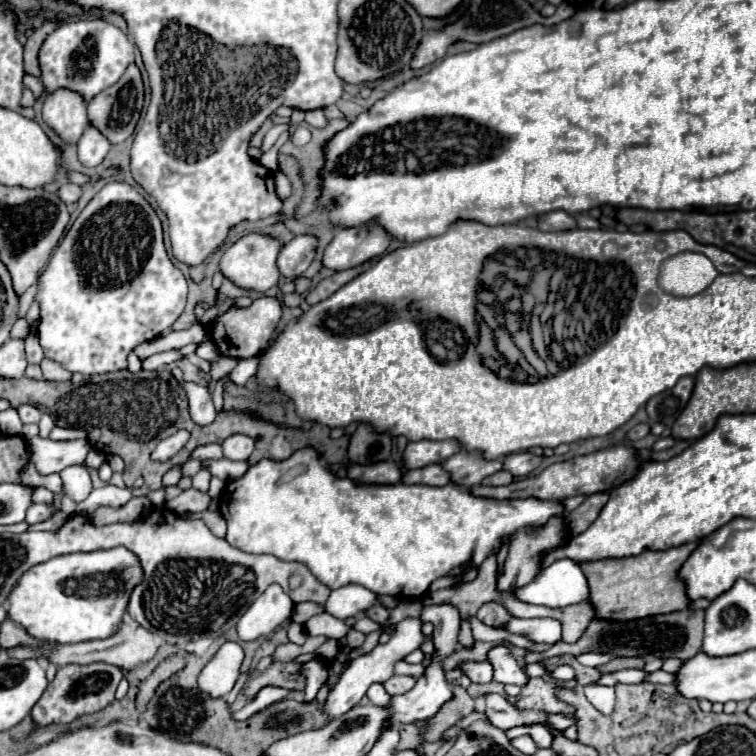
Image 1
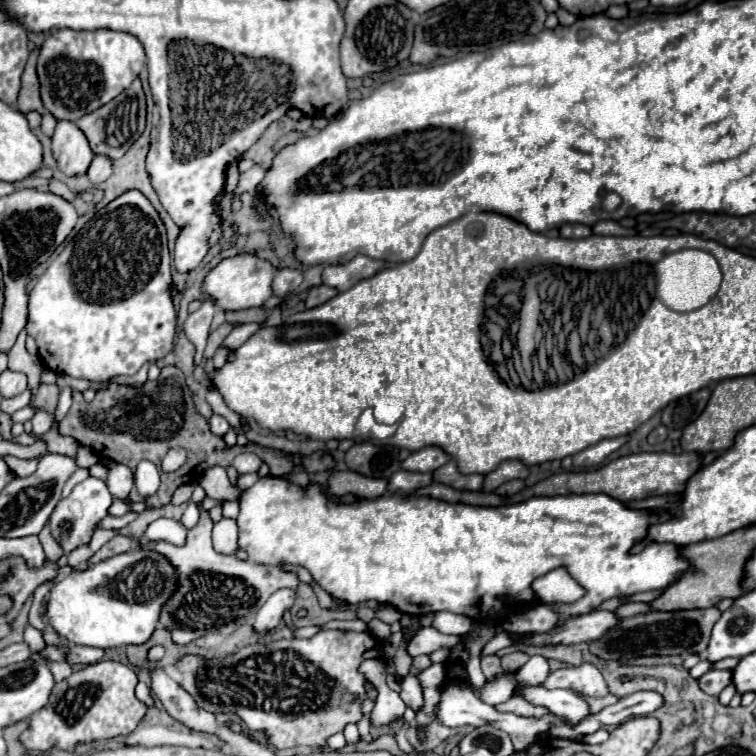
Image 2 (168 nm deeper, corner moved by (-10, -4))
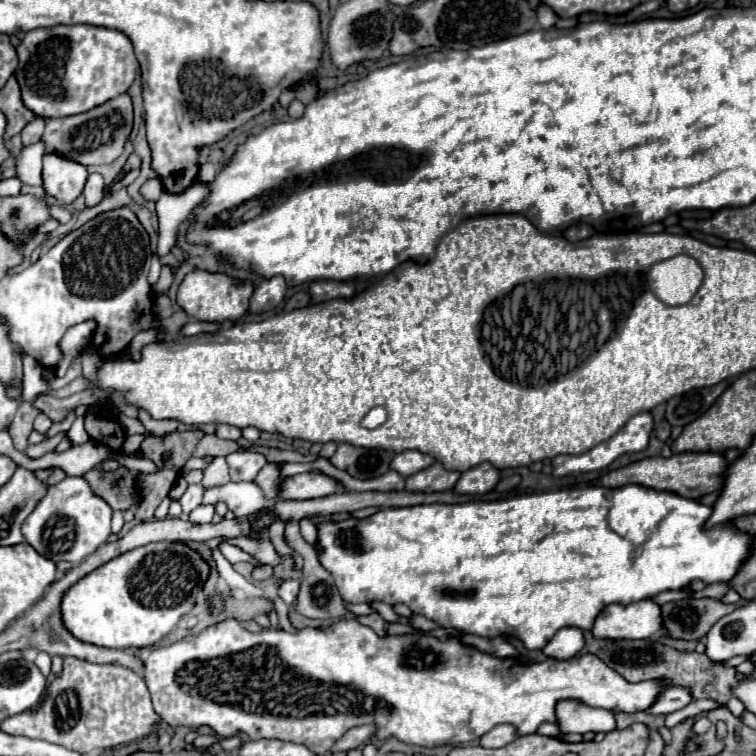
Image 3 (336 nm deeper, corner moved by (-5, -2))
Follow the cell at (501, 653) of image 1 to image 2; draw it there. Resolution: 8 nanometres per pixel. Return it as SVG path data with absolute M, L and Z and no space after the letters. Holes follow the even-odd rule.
M520 684L520 690L524 690L524 698L548 706L548 710L568 726L576 726L590 714L588 702L572 690L544 690L542 686L530 684Z

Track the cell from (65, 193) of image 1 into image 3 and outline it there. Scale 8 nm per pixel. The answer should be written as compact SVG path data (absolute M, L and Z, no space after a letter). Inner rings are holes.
M43 140L33 146L27 146L17 160L17 178L29 186L43 186L41 176L41 158L43 158Z

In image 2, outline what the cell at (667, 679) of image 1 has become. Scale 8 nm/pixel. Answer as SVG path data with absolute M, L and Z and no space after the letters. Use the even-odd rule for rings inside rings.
M710 670L700 678L700 686L706 694L718 696L726 686L730 686L734 672L732 670Z

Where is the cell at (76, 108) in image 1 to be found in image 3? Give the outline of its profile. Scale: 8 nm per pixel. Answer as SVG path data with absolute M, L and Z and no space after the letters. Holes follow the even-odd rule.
M57 152L43 156L43 180L47 196L55 196L61 202L73 202L87 180L87 166L75 164Z

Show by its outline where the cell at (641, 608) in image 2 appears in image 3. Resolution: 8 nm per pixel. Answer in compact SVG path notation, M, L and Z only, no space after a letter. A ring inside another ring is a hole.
M719 582L719 584L709 584L705 590L695 592L693 596L695 596L695 598L703 598L703 596L707 596L707 598L715 598L715 600L719 600L719 598L723 598L725 592L727 592L727 586L723 586L723 582Z

